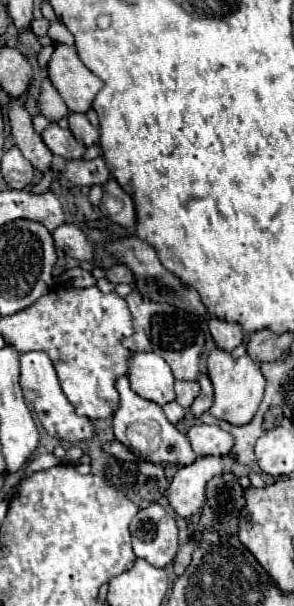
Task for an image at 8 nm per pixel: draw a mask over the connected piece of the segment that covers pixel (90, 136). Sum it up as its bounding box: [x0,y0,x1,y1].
[68,113,100,147]

